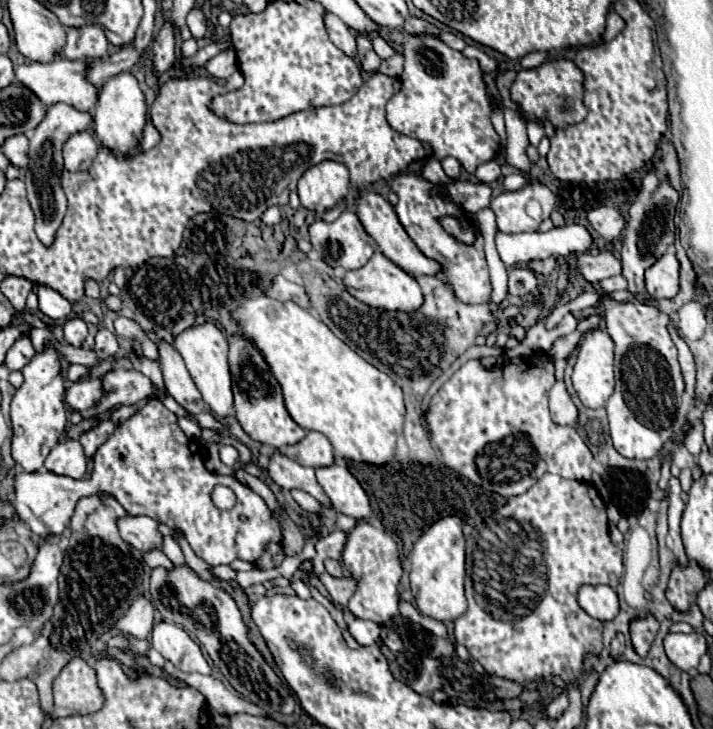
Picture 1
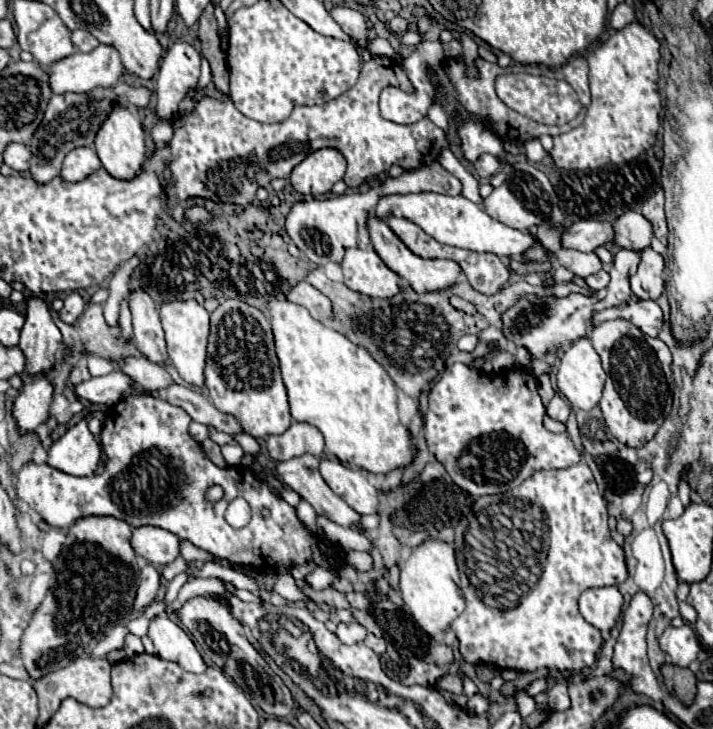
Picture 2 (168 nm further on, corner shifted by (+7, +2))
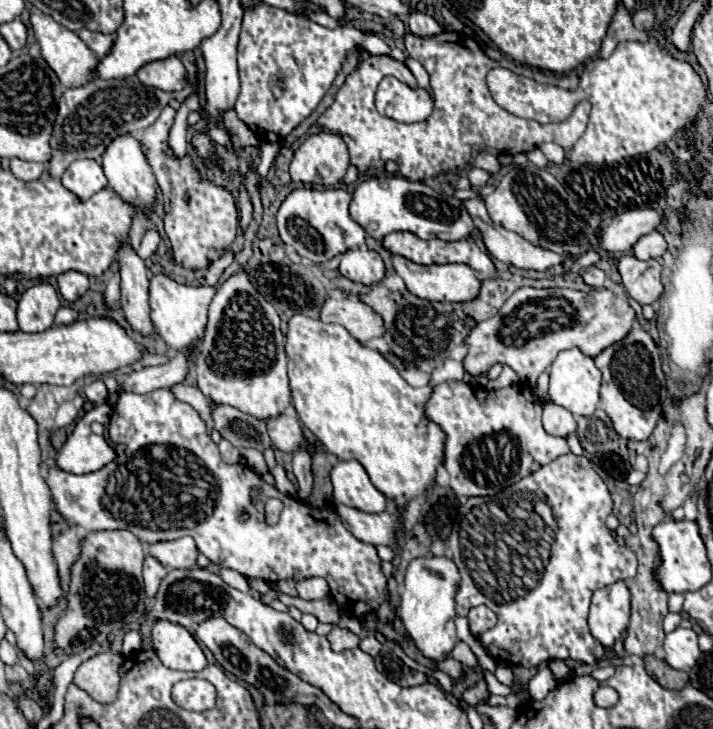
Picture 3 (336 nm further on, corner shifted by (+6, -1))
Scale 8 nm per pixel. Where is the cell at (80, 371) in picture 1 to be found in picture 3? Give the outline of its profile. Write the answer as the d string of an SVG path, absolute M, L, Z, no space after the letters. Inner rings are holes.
M94 380L92 384L88 384L84 388L84 396L92 402L92 404L106 404L106 398L108 398L108 390L104 386L102 380Z

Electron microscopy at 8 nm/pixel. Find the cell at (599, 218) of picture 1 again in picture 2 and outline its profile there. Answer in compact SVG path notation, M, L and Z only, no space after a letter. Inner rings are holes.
M627 211L623 215L619 215L613 223L613 243L625 249L645 249L649 247L651 239L653 239L653 231L651 231L651 223L635 213L635 211Z

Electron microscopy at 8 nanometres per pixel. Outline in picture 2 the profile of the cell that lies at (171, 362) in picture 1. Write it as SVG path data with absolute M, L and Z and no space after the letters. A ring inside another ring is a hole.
M139 289L137 293L131 293L129 305L133 313L133 331L135 331L137 349L155 365L171 363L167 355L167 343L161 319L153 301L149 301L149 295L141 293Z

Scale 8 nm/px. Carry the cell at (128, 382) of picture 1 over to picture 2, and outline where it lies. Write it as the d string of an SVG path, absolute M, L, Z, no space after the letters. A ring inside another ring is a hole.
M133 383L131 393L135 393L135 395L153 395L157 399L169 401L171 405L177 405L177 407L185 409L187 415L193 421L203 423L203 425L213 425L217 431L223 431L223 433L229 433L229 435L241 433L239 421L225 415L225 413L221 413L221 411L217 411L215 405L209 401L209 397L199 393L199 391L187 389L187 387L181 387L181 385L175 385L175 383L165 387L165 389L149 391L149 389L143 389L141 385Z

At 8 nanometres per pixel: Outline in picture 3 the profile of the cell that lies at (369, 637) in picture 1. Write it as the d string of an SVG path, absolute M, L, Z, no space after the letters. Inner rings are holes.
M334 626L326 638L328 638L328 642L330 642L330 646L332 646L334 652L342 652L342 650L348 650L348 648L356 648L358 642L360 642L360 638L356 634L352 634L350 630L338 628L338 626Z

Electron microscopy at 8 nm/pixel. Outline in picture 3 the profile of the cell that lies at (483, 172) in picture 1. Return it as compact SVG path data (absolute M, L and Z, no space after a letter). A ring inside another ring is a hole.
M480 152L480 154L476 156L476 160L474 160L474 166L484 168L484 170L488 170L490 174L498 174L498 172L500 172L498 158L496 158L494 154L490 154L490 152Z

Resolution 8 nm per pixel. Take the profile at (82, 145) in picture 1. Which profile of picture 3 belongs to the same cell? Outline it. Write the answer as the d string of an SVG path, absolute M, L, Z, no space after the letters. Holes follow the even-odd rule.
M76 160L62 176L64 188L68 188L78 200L88 200L102 188L106 188L108 180L102 172L102 166L96 160Z

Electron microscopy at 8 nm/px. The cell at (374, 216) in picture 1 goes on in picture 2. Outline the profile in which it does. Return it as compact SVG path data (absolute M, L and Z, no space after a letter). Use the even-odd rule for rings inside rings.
M371 215L367 219L367 229L369 229L369 237L371 237L371 243L377 251L377 255L383 259L383 263L395 271L397 275L401 275L417 293L425 293L425 291L439 291L439 289L445 289L449 285L455 283L457 275L461 273L459 265L455 261L447 261L447 259L423 259L419 255L415 255L393 231L391 227L379 219L377 215Z

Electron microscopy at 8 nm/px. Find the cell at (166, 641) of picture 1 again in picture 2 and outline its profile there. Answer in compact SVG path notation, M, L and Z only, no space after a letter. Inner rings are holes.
M167 617L151 619L149 639L155 645L157 657L161 657L165 661L173 661L191 673L203 673L207 669L207 665L201 659L199 651L195 649L193 641L171 619L167 619Z

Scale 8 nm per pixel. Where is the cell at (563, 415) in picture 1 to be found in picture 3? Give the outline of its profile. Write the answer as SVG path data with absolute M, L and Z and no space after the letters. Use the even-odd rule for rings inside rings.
M554 402L544 404L544 414L542 414L542 424L544 430L552 436L566 438L576 432L576 420L570 412L566 412L562 406L556 406Z

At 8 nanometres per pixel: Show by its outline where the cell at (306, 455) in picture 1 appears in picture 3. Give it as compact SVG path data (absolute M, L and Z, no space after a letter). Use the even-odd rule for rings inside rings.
M278 414L276 418L266 420L268 434L272 444L282 452L296 452L302 444L306 444L300 420L292 414Z

